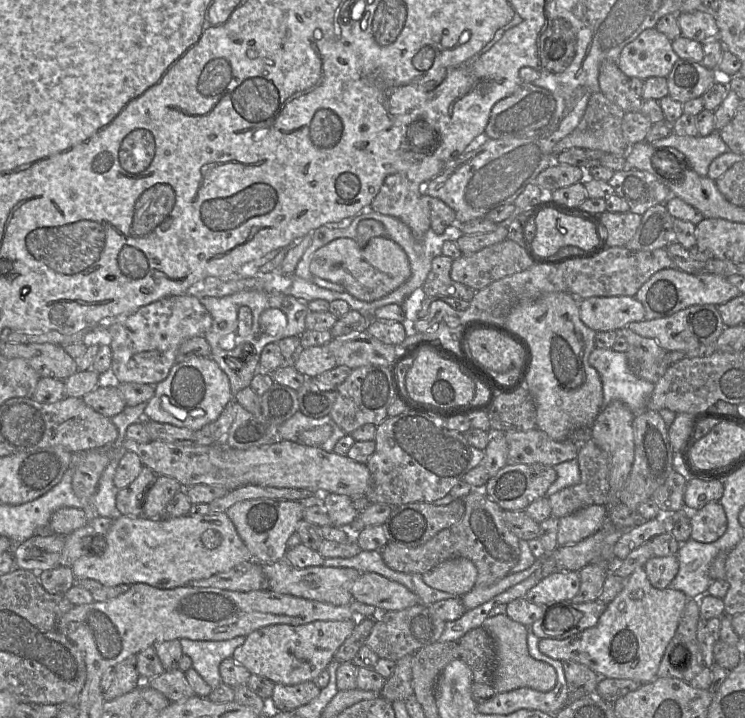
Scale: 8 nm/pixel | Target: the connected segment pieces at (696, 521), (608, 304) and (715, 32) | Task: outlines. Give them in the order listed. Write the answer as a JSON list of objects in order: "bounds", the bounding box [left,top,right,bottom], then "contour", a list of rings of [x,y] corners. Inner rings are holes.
[{"bounds":[690,501,727,543],"contour":[[[719,501],[707,503],[701,509],[690,511],[691,538],[710,543],[720,538],[727,529],[727,517]]]},{"bounds":[579,296,645,331],"contour":[[[601,296],[579,299],[582,322],[598,331],[619,331],[631,322],[645,320],[645,308],[635,296]]]},{"bounds":[678,9,719,43],"contour":[[[700,9],[690,13],[678,13],[681,35],[700,43],[719,39],[719,28],[715,14]]]}]

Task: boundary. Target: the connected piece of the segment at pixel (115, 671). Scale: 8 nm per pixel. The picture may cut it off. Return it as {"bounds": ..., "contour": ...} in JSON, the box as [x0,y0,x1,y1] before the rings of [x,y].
{"bounds":[102,656,143,701],"contour":[[[131,656],[118,663],[102,678],[104,701],[122,696],[142,684],[143,680],[136,669],[136,658]]]}

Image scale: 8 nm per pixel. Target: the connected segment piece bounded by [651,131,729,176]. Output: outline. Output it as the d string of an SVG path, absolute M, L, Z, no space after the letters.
M714 131L708 136L678 136L671 133L668 137L651 143L653 146L672 147L683 153L692 169L700 176L707 176L711 162L719 155L729 151L719 133Z

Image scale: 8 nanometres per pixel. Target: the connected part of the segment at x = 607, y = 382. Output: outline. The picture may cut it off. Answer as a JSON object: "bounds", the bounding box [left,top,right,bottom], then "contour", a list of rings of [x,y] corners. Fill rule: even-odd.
{"bounds":[589,347,653,414],"contour":[[[595,347],[589,363],[600,375],[603,390],[603,406],[621,401],[633,414],[646,410],[653,383],[635,376],[627,365],[626,352]]]}

